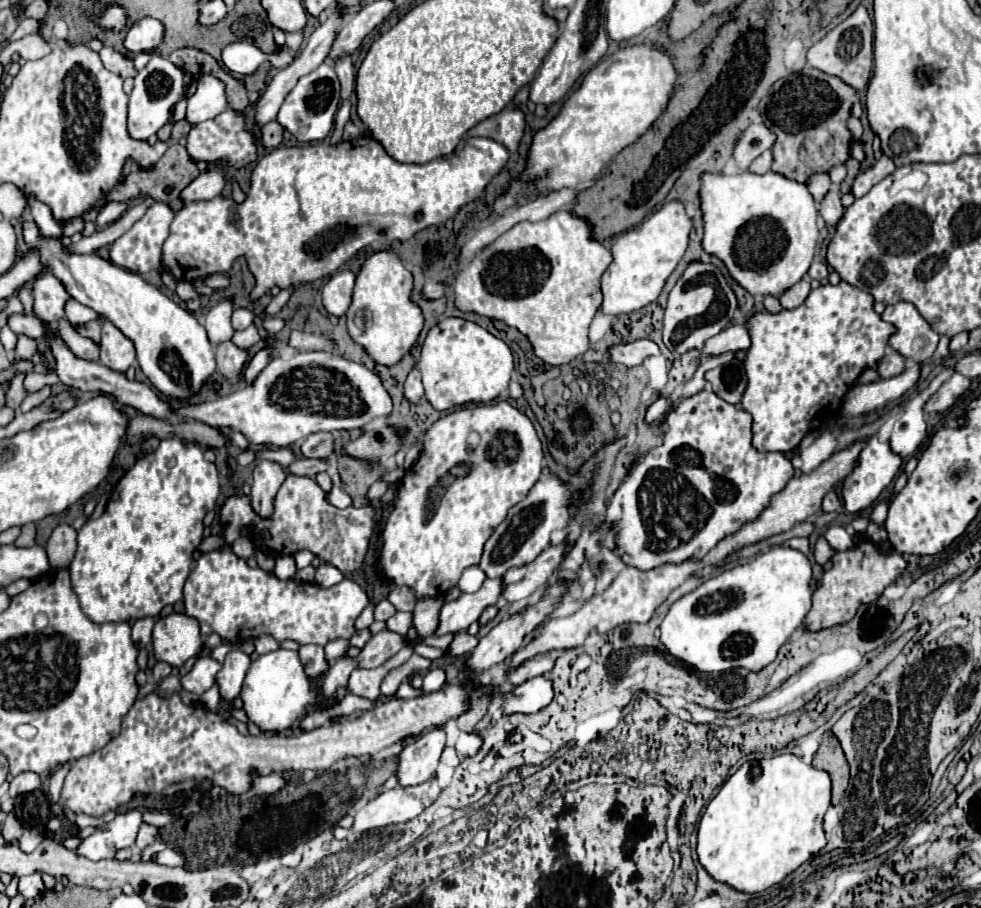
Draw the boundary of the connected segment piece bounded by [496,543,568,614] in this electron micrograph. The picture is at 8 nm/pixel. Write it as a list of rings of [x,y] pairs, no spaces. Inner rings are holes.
[[[560,543],[556,547],[544,549],[544,553],[540,553],[540,557],[532,561],[532,565],[522,565],[520,569],[508,569],[508,573],[504,573],[502,577],[502,591],[500,591],[502,598],[498,600],[496,606],[498,608],[507,606],[509,613],[513,614],[527,605],[537,603],[541,597],[541,591],[538,589],[554,581],[556,571],[566,557],[566,551],[568,551],[566,543]]]

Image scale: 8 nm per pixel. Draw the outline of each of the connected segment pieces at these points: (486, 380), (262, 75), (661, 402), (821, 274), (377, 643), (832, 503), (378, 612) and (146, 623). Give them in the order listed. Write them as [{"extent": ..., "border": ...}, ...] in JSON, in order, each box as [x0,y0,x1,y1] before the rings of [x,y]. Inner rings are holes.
[{"extent":[418,317,514,411],"border":[[[446,317],[428,331],[418,367],[428,403],[436,411],[446,411],[464,403],[494,401],[508,389],[514,361],[510,347],[490,331],[460,317]]]},{"extent":[244,63,268,91],"border":[[[268,63],[266,65],[262,65],[252,77],[246,77],[244,79],[244,83],[246,83],[246,87],[250,89],[250,91],[264,91],[264,87],[266,87],[266,75],[268,75]]]},{"extent":[646,399,670,423],"border":[[[656,399],[650,407],[648,407],[648,413],[646,413],[646,421],[648,423],[652,423],[652,421],[656,421],[656,419],[660,419],[666,411],[670,409],[670,405],[668,405],[668,401],[666,399]]]},{"extent":[808,261,828,281],"border":[[[814,261],[812,263],[812,267],[810,267],[810,271],[808,271],[808,277],[812,277],[812,279],[818,279],[818,281],[824,281],[826,277],[828,277],[828,265],[824,263],[824,261]]]},{"extent":[356,631,404,669],"border":[[[380,631],[378,635],[370,637],[368,643],[360,649],[356,657],[358,667],[364,667],[364,669],[380,667],[384,661],[388,661],[392,655],[396,655],[402,649],[404,645],[402,641],[404,641],[404,635]]]},{"extent":[822,489,842,513],"border":[[[830,489],[830,491],[824,495],[824,499],[822,499],[822,511],[824,511],[824,513],[838,511],[838,509],[840,509],[840,505],[842,505],[842,501],[840,501],[840,497],[838,497],[836,489]]]},{"extent":[374,601,396,621],"border":[[[380,601],[374,610],[375,621],[386,621],[396,613],[395,607],[389,601]]]},{"extent":[132,617,154,647],"border":[[[144,617],[144,619],[138,619],[134,625],[132,625],[132,641],[138,645],[138,647],[146,647],[152,639],[152,629],[154,629],[154,619],[152,617]]]}]

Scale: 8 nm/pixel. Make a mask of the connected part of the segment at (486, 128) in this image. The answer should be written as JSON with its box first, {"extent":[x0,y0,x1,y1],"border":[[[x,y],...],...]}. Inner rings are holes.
{"extent":[468,109,524,153],"border":[[[504,109],[492,117],[488,117],[486,121],[480,121],[476,127],[472,127],[468,131],[470,137],[490,137],[498,143],[502,143],[510,153],[518,151],[520,139],[524,135],[524,113],[520,109]]]}

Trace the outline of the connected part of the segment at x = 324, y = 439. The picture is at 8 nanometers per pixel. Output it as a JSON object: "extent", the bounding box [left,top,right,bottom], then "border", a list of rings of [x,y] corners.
{"extent":[300,431,334,461],"border":[[[320,431],[320,433],[308,435],[300,445],[300,455],[304,459],[330,461],[334,457],[334,433]]]}

